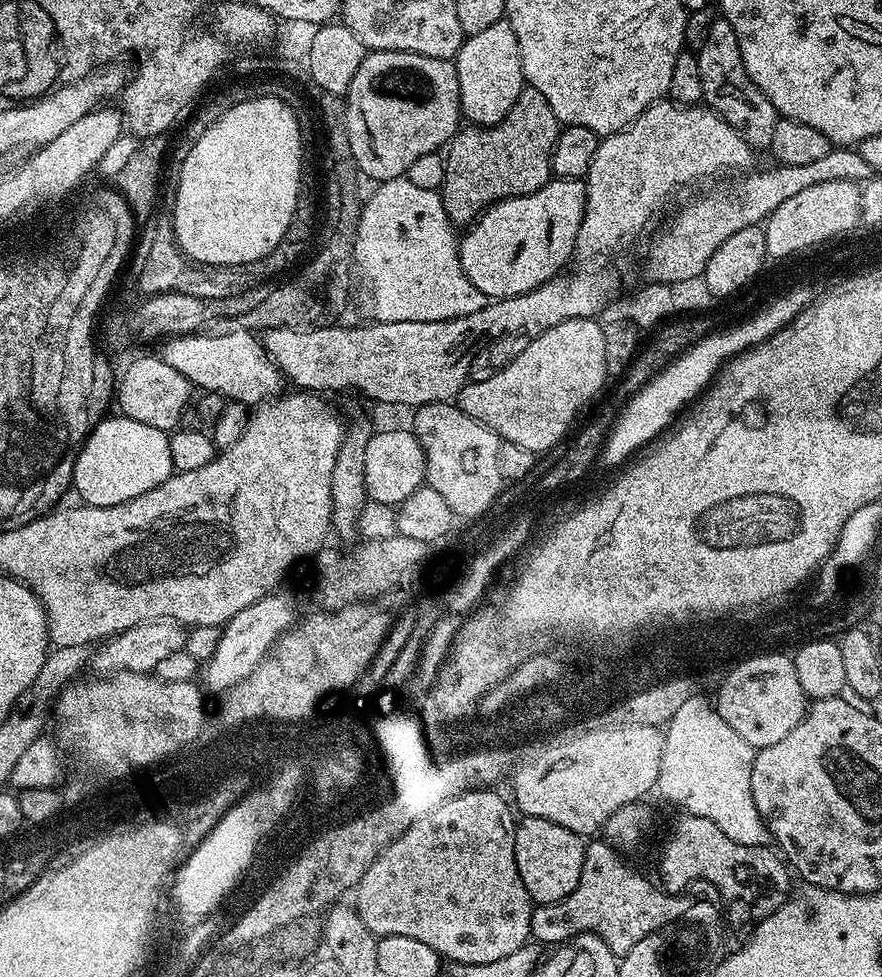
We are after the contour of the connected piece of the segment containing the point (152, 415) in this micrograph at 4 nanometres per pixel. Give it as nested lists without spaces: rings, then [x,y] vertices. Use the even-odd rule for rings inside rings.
[[[159,355],[140,356],[125,370],[121,380],[119,377],[119,411],[134,422],[146,422],[146,426],[154,426],[158,430],[171,433],[181,423],[180,415],[183,414],[188,399],[189,404],[193,399],[192,392],[194,393],[194,385],[185,376],[178,374],[174,366],[166,366],[166,362]]]

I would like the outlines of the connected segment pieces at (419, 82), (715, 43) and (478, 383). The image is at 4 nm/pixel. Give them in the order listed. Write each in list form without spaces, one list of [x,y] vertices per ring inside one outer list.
[[[373,52],[365,55],[354,82],[350,82],[344,104],[344,124],[354,162],[372,182],[399,180],[422,154],[440,152],[462,124],[458,74],[452,60],[430,58],[413,52]]]
[[[723,18],[708,28],[708,37],[704,45],[696,52],[698,70],[702,73],[703,103],[716,112],[727,124],[739,130],[740,135],[752,145],[753,149],[767,149],[772,143],[777,114],[770,98],[750,82],[746,70],[742,66],[742,54],[738,50],[738,38],[734,38],[734,30],[730,22]]]
[[[596,318],[567,320],[541,336],[533,336],[528,345],[509,362],[485,380],[473,379],[461,389],[458,406],[470,418],[485,424],[499,434],[501,441],[516,443],[535,454],[542,454],[552,448],[568,432],[568,423],[599,394],[604,380],[609,379],[606,370],[606,338],[601,321]]]

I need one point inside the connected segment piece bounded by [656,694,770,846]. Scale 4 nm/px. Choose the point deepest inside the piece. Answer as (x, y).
(706, 767)

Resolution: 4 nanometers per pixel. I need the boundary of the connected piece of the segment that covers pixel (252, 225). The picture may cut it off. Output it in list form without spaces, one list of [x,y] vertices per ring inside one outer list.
[[[255,97],[221,114],[200,135],[190,154],[186,154],[184,164],[181,166],[179,184],[176,187],[174,217],[176,243],[188,259],[197,260],[203,264],[249,264],[255,260],[261,260],[263,256],[270,254],[270,250],[285,243],[288,227],[292,221],[292,215],[296,213],[296,203],[300,197],[296,190],[296,124],[292,124],[293,116],[291,106],[284,104],[278,98],[261,100],[260,97]]]

